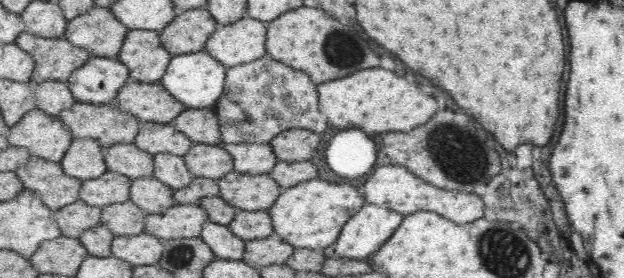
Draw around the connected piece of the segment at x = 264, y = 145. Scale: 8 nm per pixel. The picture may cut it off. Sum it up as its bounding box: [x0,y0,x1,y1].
[222,142,278,174]

